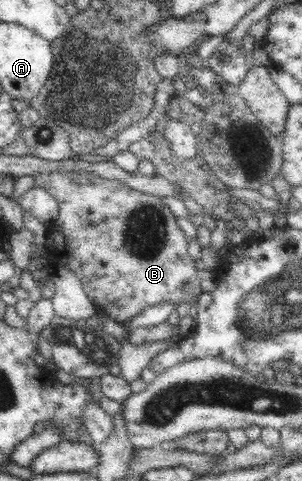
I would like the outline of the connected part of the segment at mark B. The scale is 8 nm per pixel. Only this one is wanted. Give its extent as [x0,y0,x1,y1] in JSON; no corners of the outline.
[34,172,203,322]

